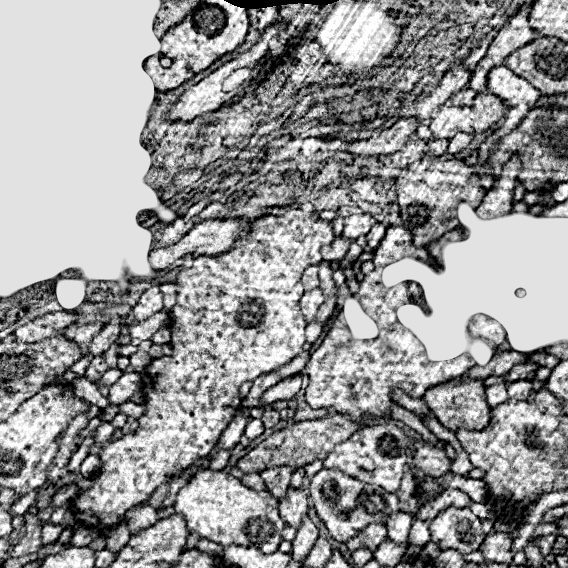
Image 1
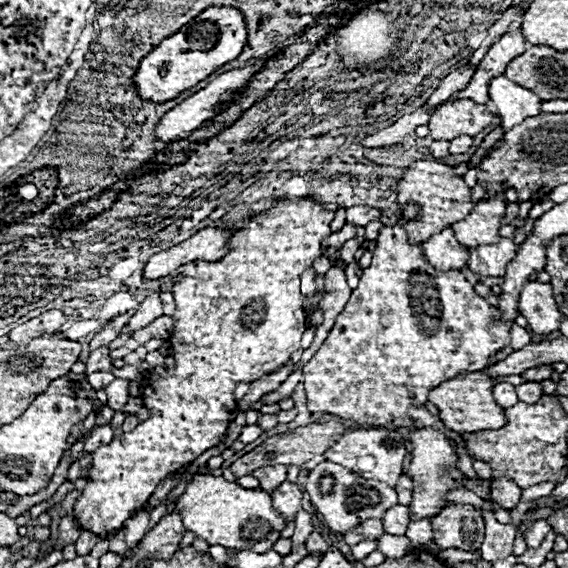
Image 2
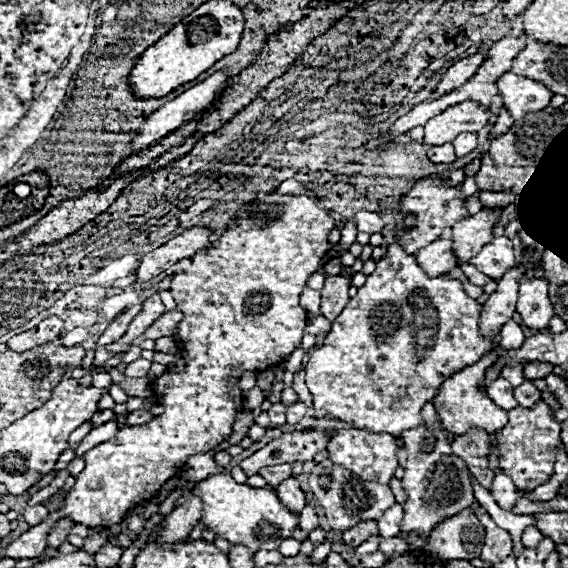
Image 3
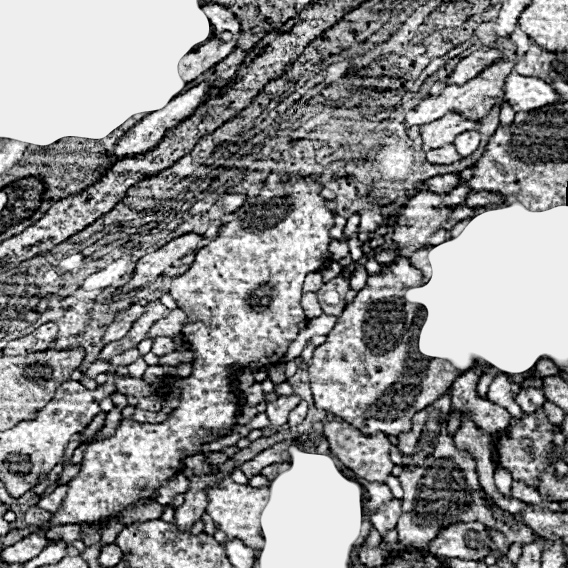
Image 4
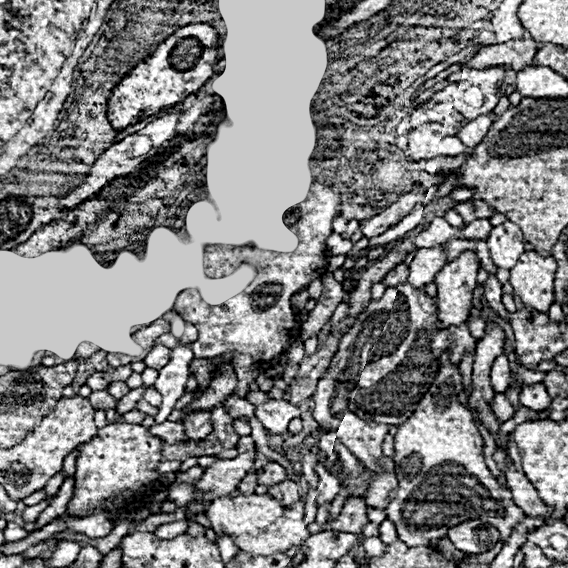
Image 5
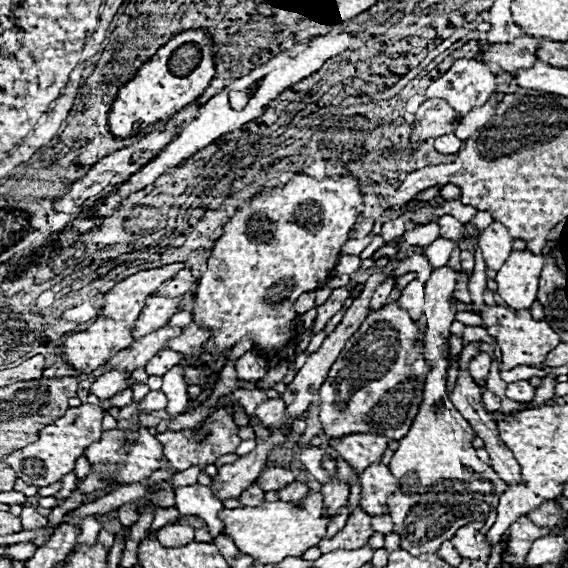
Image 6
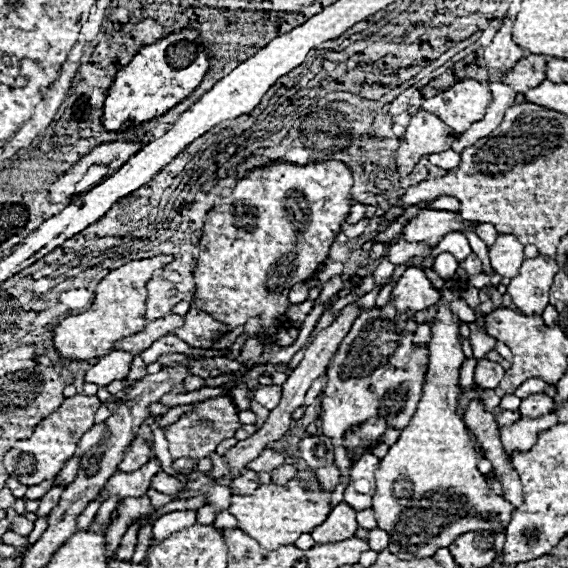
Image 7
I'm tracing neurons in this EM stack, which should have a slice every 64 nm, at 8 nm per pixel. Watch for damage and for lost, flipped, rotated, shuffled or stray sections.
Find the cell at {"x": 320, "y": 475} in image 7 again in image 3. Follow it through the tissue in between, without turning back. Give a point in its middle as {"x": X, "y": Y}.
{"x": 309, "y": 520}

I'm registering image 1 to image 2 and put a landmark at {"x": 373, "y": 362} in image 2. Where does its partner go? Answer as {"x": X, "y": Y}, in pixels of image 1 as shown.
{"x": 372, "y": 362}

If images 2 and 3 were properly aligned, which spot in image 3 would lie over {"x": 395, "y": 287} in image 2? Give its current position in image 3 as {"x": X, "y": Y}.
{"x": 396, "y": 291}

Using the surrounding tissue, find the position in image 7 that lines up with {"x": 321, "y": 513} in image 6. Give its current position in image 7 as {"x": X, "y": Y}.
{"x": 311, "y": 502}

